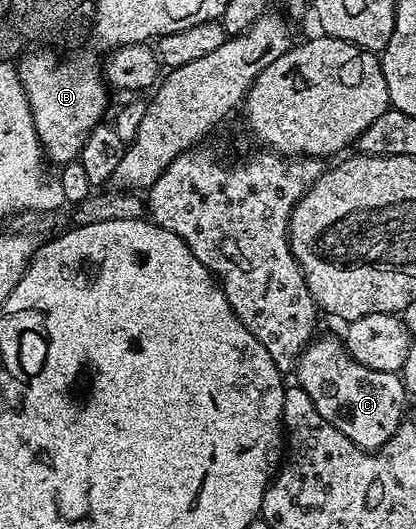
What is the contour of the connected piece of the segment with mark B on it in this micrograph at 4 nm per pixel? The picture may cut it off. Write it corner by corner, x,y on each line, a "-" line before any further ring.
37,56
24,60
16,66
16,73
25,88
30,101
31,115
34,117
34,127
37,132
44,156
54,161
57,167
78,160
83,143
87,143
87,135
96,125
102,124
105,113
106,82
102,74
95,68
79,62
56,62
51,57

